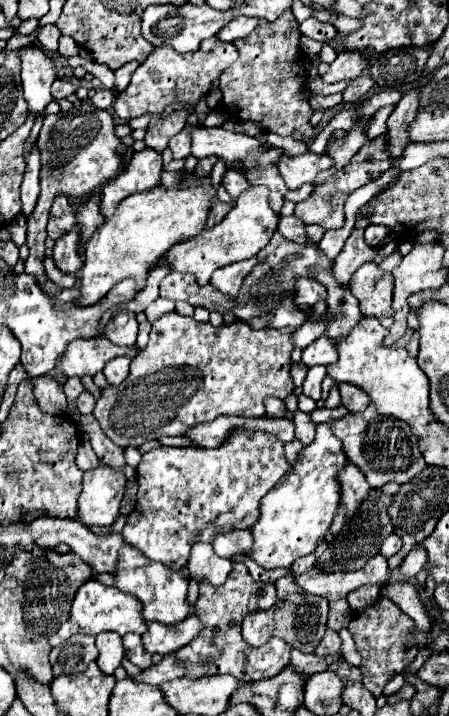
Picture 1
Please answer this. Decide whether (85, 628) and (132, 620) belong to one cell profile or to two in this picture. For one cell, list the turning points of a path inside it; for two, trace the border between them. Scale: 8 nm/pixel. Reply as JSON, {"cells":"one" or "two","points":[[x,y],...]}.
{"cells":"one","points":[[108,620]]}

